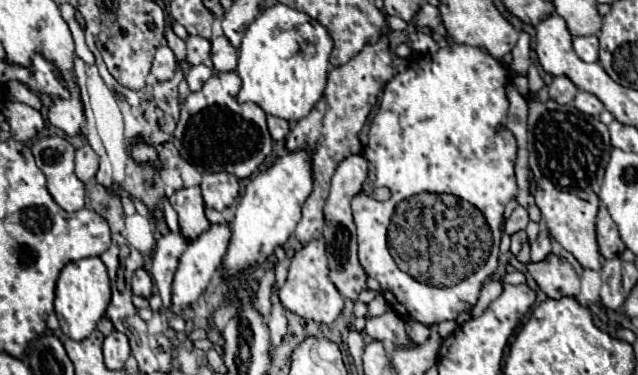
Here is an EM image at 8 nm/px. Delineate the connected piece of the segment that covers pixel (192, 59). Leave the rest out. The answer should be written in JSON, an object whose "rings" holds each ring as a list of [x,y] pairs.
{"rings":[[[188,36],[186,46],[188,46],[188,58],[186,58],[188,64],[198,66],[210,60],[210,40],[200,36]]]}

